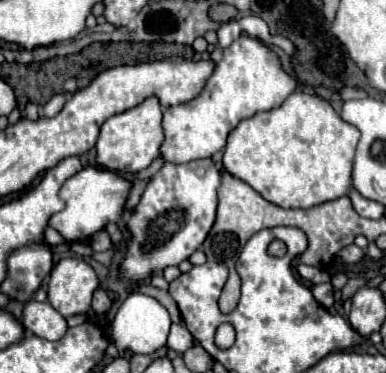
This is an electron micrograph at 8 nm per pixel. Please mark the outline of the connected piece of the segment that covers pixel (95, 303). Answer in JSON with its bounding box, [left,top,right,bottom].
[92,287,110,313]

